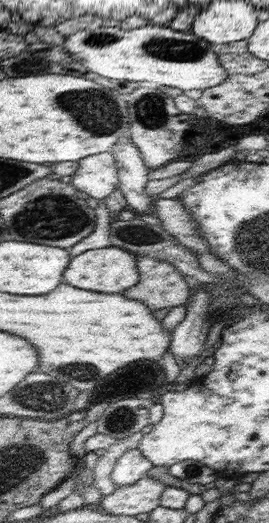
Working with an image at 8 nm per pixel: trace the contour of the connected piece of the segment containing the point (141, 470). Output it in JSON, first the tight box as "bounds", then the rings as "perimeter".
{"bounds":[110,448,153,487],"perimeter":[[[139,448],[126,450],[118,458],[110,477],[116,487],[126,487],[144,478],[152,466],[153,463],[144,457]]]}

